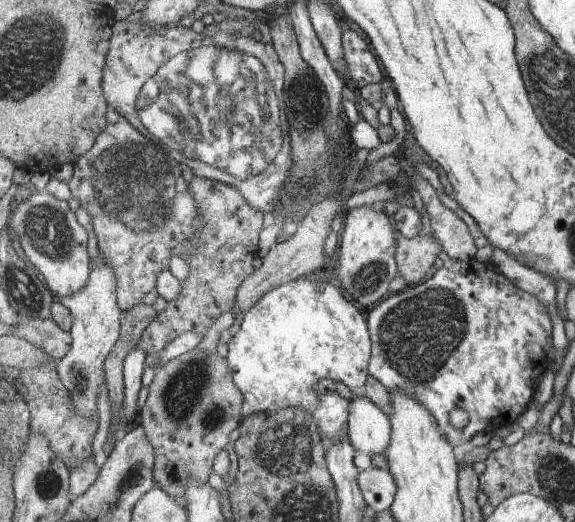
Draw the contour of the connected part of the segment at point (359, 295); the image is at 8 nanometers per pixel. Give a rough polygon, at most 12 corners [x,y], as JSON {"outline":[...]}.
{"outline":[[349,210],[333,272],[363,310],[400,272],[393,218]]}

